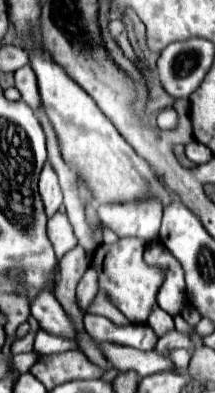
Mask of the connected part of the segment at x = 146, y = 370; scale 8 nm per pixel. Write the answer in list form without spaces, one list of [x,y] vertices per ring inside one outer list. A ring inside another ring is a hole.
[[[96,343],[96,345],[100,347],[106,361],[110,361],[112,367],[118,369],[120,373],[136,371],[138,377],[146,377],[160,371],[176,371],[176,365],[168,357],[162,357],[156,351],[138,351],[134,347],[110,345],[110,343],[106,345]]]

